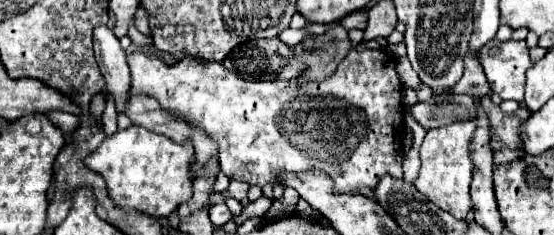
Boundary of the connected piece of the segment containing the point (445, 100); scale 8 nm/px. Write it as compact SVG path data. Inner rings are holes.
M442 93L432 95L428 101L414 103L410 107L410 115L428 131L454 121L476 119L476 105L470 95Z

